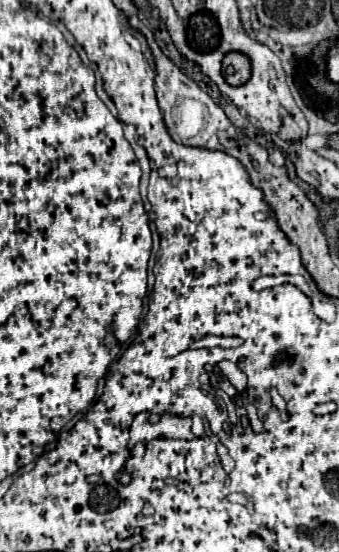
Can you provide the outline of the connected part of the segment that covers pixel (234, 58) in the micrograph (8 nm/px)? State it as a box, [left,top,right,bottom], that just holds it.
[222,53,250,87]

